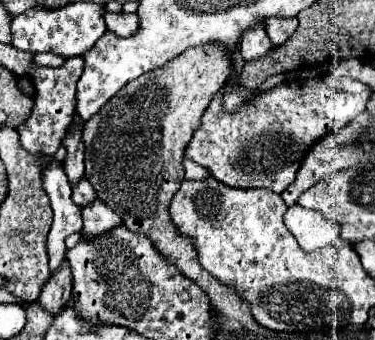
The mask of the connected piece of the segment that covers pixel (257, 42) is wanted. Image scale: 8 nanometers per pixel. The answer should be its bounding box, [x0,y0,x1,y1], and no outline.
[241,25,271,61]

